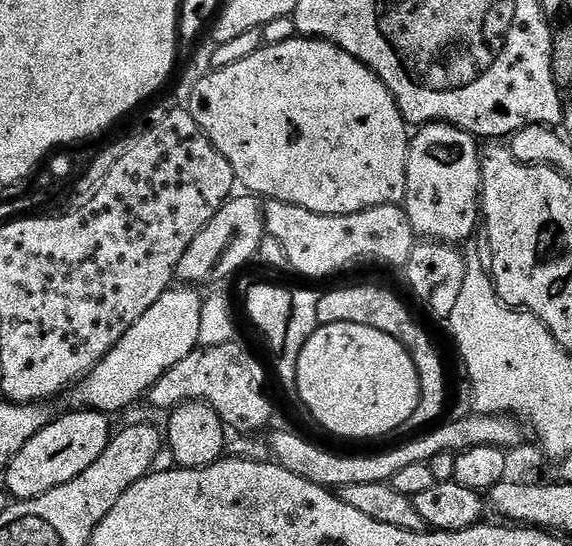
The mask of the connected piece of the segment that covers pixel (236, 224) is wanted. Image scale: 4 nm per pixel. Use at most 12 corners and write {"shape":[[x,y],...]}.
{"shape":[[234,195],[187,246],[177,280],[221,282],[260,253],[262,205]]}

